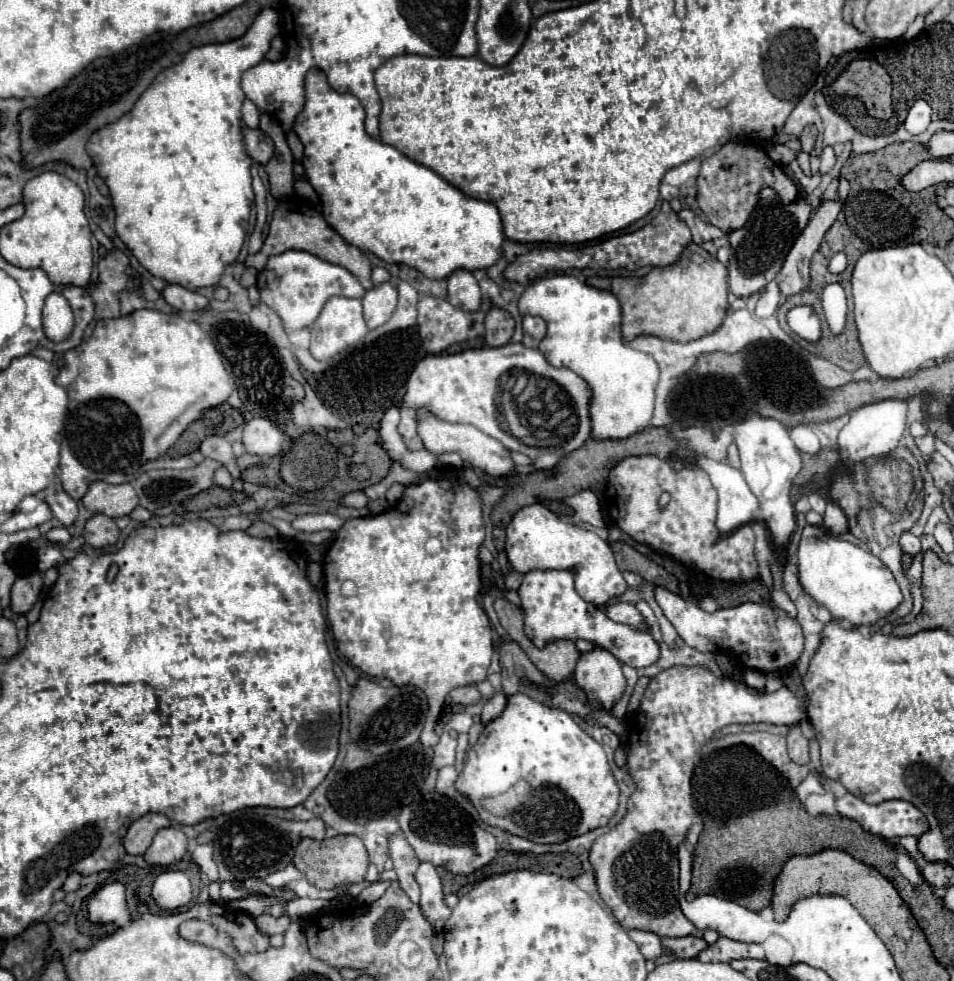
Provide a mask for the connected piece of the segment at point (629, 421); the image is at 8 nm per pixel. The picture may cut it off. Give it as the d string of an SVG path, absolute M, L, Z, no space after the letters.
M556 274L548 278L540 278L528 284L524 294L518 300L520 314L540 316L548 324L548 332L540 342L540 352L552 366L564 366L574 370L580 378L584 378L592 388L592 404L590 404L590 418L592 418L592 438L626 438L642 428L650 426L652 406L654 406L654 388L658 382L658 366L650 354L638 352L628 348L622 340L620 320L622 308L618 298L608 290L592 288L580 282L576 276Z

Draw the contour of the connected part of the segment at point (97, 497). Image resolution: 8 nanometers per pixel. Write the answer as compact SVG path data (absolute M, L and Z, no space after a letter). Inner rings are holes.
M92 482L82 498L82 504L90 512L102 512L106 516L118 518L128 516L138 506L138 496L132 484L108 484Z

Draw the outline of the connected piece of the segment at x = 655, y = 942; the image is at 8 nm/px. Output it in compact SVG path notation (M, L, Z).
M630 930L628 934L638 944L640 952L644 954L646 960L656 960L658 956L662 956L662 940L660 940L660 936L652 934L652 932L644 932L644 930Z

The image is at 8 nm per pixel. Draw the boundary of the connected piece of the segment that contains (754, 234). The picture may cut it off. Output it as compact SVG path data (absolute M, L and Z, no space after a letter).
M768 186L760 188L758 204L744 228L738 228L732 234L732 250L734 250L734 262L730 262L730 292L738 298L748 298L756 292L762 292L764 286L776 278L778 270L784 264L784 258L794 244L794 238L798 238L798 232L804 230L808 218L810 218L810 204L806 200L796 200L792 204L782 204L782 200L776 196L776 192Z

